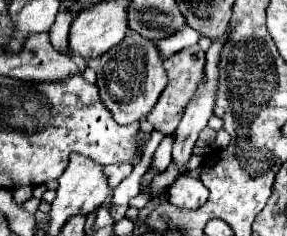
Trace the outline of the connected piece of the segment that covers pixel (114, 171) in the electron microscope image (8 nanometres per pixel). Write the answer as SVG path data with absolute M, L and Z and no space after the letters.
M119 163L119 165L109 165L109 167L105 167L103 171L105 171L105 177L107 177L109 187L117 187L125 177L129 177L131 169L133 169L133 167L127 165L127 163Z

